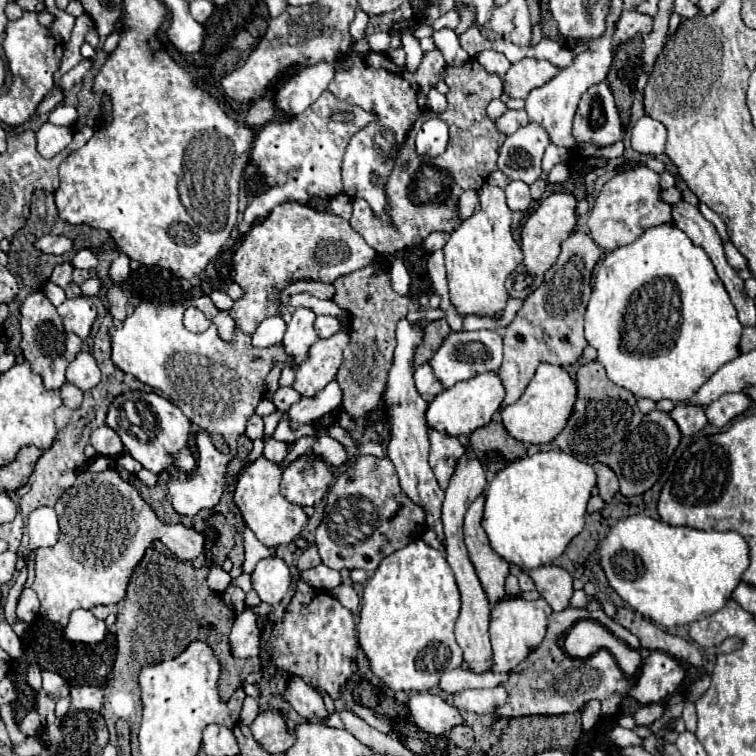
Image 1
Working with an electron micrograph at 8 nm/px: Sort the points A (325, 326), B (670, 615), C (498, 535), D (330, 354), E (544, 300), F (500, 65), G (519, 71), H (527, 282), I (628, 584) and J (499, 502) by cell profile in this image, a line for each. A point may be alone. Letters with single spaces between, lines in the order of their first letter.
A
B I
C J
D
E
F
G
H

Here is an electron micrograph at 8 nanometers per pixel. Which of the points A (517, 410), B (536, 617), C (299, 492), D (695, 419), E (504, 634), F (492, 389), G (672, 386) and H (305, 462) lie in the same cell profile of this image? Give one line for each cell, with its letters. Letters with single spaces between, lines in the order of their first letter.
A
B E
C H
D
F
G

